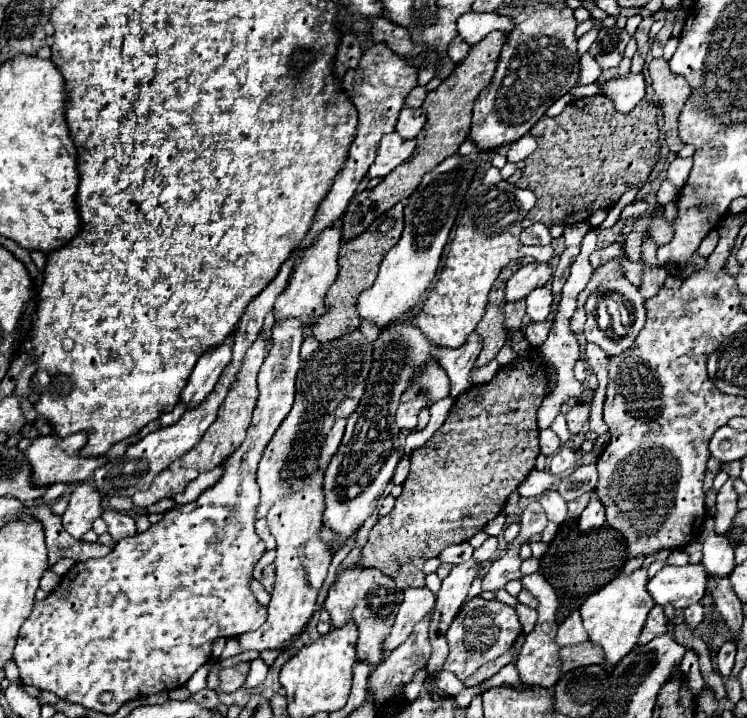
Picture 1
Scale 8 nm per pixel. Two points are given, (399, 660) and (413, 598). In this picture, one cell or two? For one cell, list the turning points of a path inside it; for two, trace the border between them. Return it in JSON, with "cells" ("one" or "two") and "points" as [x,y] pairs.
{"cells":"two","points":[[383,660],[387,659],[394,649],[397,649],[404,641],[408,640],[413,628],[431,610]]}

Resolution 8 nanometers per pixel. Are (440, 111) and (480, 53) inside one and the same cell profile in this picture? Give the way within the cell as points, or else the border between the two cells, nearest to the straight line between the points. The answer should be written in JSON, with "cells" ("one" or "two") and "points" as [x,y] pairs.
{"cells":"one","points":[[462,81]]}

